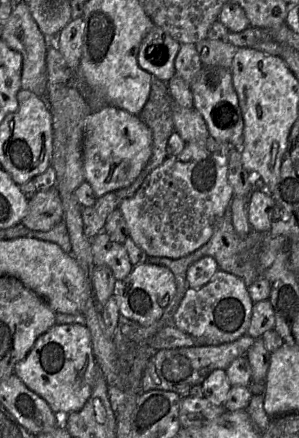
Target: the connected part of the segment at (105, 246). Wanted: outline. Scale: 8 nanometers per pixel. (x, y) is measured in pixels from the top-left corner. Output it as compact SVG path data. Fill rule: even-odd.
M105 231L91 240L91 251L95 266L109 267L117 281L126 278L134 267L123 244L111 240Z

